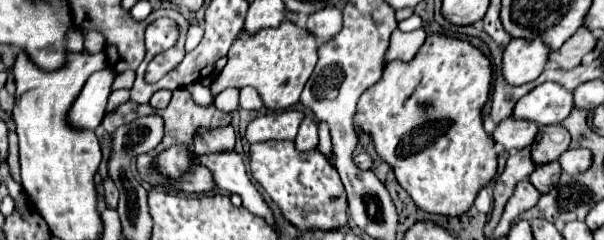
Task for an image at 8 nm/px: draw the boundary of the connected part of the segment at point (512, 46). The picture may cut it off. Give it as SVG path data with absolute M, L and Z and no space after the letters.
M512 38L502 54L502 76L508 84L520 86L532 82L542 72L548 60L550 48L540 42L540 38L524 40Z

